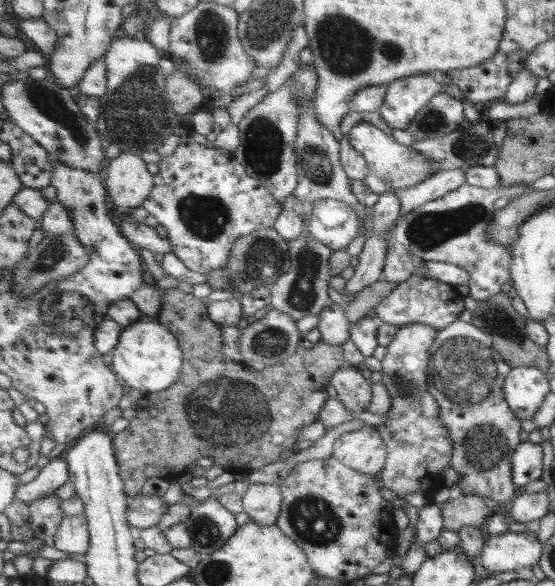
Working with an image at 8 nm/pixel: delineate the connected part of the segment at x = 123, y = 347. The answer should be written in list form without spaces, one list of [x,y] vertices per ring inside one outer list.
[[[143,314],[136,323],[123,327],[116,350],[110,355],[112,369],[120,376],[124,385],[135,388],[142,395],[166,392],[183,376],[184,356],[181,345],[177,336],[166,325],[163,325],[158,317]]]

